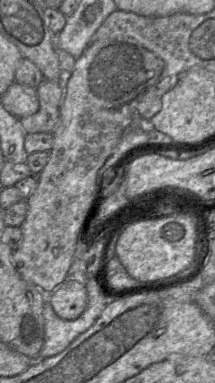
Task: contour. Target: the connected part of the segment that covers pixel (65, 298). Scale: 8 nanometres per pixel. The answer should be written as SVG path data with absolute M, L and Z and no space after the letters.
M66 279L47 295L47 301L61 319L75 320L85 311L88 299L86 280L89 279Z

